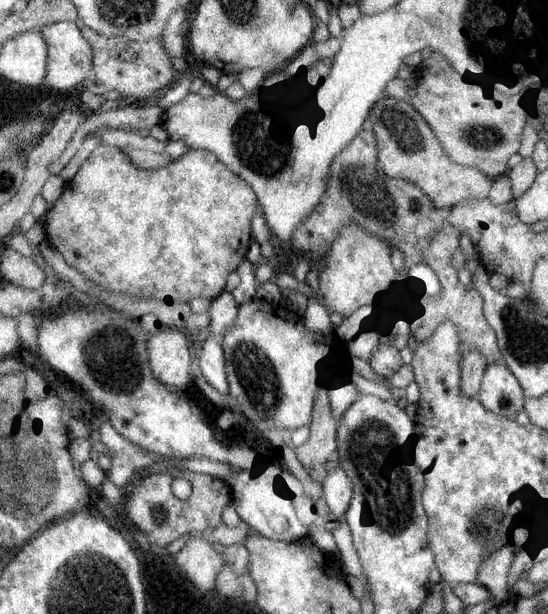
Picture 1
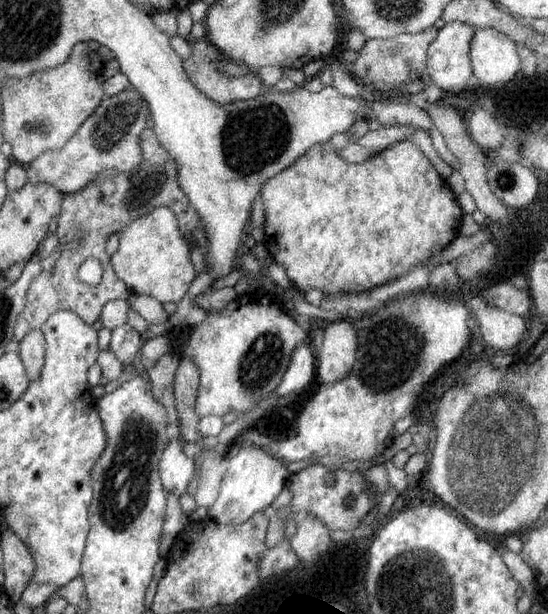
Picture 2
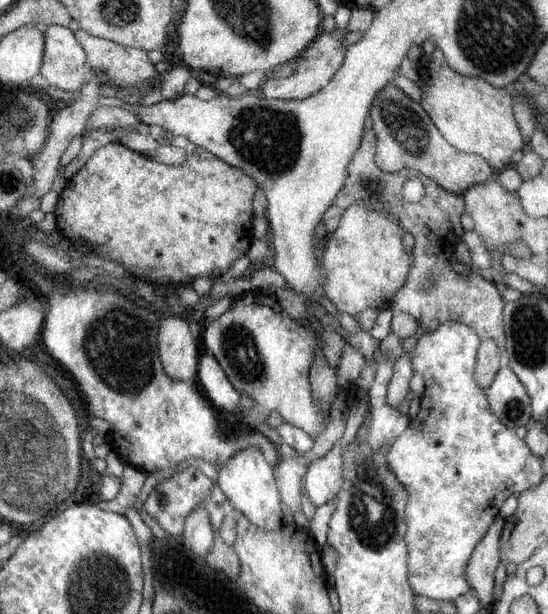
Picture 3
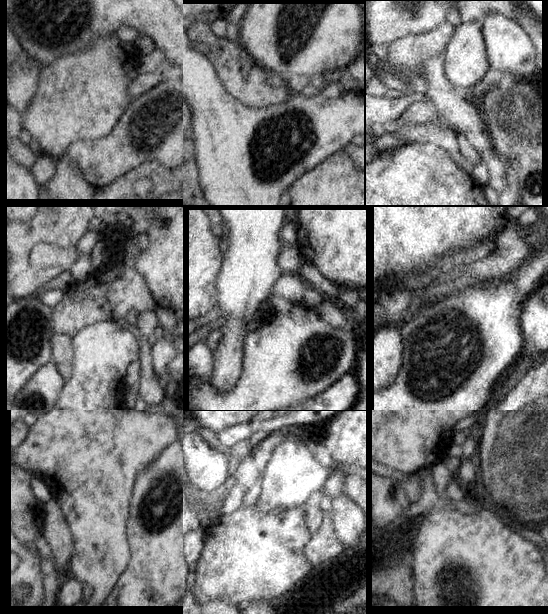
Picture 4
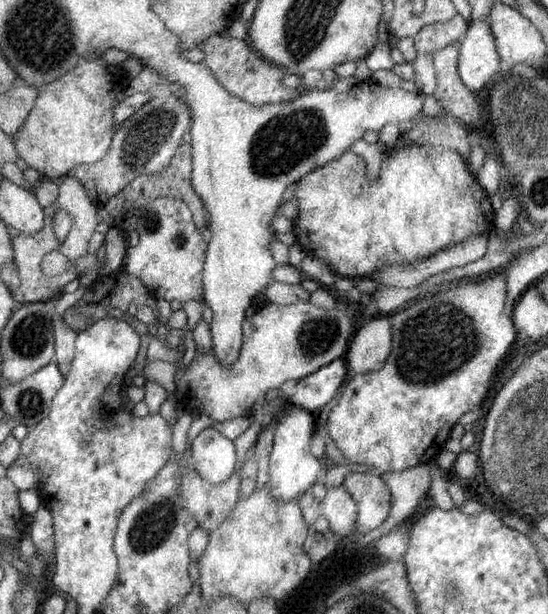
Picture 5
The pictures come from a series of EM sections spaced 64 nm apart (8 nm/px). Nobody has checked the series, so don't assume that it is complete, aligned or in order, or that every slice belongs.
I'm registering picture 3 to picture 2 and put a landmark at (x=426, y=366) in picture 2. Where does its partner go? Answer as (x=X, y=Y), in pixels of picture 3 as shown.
(x=88, y=371)

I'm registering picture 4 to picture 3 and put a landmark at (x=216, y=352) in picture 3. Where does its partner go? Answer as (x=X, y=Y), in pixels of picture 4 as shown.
(x=339, y=367)

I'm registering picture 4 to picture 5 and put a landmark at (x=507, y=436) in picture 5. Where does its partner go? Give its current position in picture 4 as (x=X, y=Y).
(x=509, y=440)

